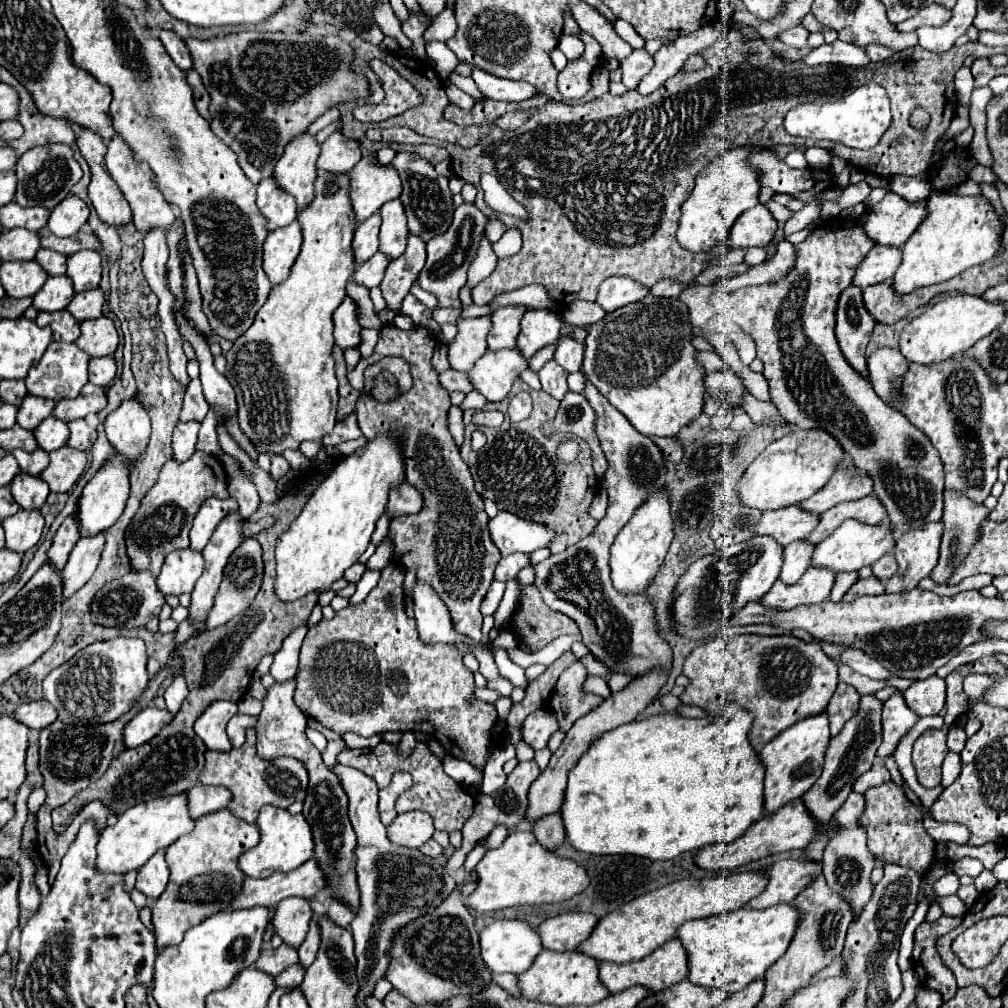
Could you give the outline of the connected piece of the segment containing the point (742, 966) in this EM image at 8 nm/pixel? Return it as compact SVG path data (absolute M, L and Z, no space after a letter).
M774 905L762 911L742 907L708 919L686 921L676 931L676 939L682 941L688 953L688 981L726 993L742 991L748 983L764 977L766 969L786 953L798 919L800 913L794 905Z

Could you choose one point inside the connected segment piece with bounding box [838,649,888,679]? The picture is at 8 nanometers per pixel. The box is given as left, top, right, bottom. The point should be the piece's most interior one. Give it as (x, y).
(857, 661)

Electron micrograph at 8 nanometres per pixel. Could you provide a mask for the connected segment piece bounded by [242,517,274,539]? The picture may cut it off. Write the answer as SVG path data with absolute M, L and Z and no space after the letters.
M264 517L264 519L258 519L258 521L248 521L248 519L244 519L244 521L242 521L242 535L244 535L244 539L262 533L264 529L268 529L270 523L274 523L274 517Z

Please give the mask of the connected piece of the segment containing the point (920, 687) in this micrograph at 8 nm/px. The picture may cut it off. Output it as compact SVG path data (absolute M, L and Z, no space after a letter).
M928 677L922 681L914 681L906 691L904 699L908 707L916 715L938 715L946 701L946 683L942 677Z

